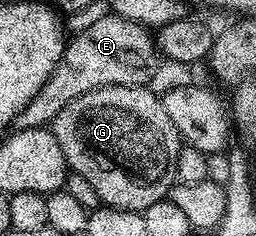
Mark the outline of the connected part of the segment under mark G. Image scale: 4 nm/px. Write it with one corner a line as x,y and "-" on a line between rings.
119,84
97,88
70,100
68,106
64,106
64,110
60,110
60,114
56,114
52,121
54,137
56,142
60,142
60,150
64,150
69,171
73,175
75,172
83,176
87,186
102,199
99,201
107,208
143,213
148,206
152,206
152,202
167,199
178,179
176,162
184,141
176,126
172,126
172,118
168,118
159,93
150,90
146,86
129,88

